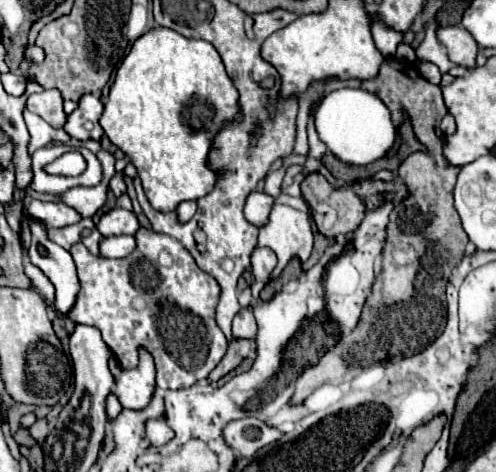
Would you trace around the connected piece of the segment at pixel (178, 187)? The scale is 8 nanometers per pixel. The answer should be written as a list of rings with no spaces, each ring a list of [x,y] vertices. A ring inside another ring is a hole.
[[[152,28],[150,32],[146,32],[144,36],[140,36],[140,38],[134,42],[130,54],[124,58],[122,66],[118,68],[116,78],[114,78],[114,84],[112,84],[110,94],[108,94],[108,100],[106,100],[106,104],[104,104],[104,112],[102,112],[102,118],[100,118],[100,126],[104,128],[104,134],[110,138],[110,142],[112,142],[114,146],[118,146],[118,148],[130,158],[130,162],[136,166],[138,176],[140,176],[142,186],[144,186],[144,192],[146,192],[148,202],[152,204],[152,208],[158,210],[158,212],[174,212],[182,200],[198,200],[198,198],[210,194],[210,192],[214,190],[214,186],[218,184],[218,180],[224,178],[224,170],[212,170],[212,168],[208,166],[208,162],[210,162],[210,150],[212,150],[212,144],[214,144],[214,136],[222,130],[222,126],[224,126],[226,122],[240,122],[240,120],[242,120],[242,110],[240,110],[238,98],[238,90],[236,90],[234,82],[230,80],[230,76],[226,74],[224,64],[222,64],[222,60],[220,60],[220,54],[216,52],[216,48],[214,48],[210,42],[186,38],[186,36],[182,36],[182,34],[178,34],[178,32],[170,30],[170,28]]]

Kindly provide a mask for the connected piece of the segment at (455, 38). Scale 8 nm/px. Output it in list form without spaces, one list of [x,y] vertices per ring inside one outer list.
[[[448,26],[448,28],[438,28],[438,38],[446,46],[448,56],[454,64],[464,66],[464,68],[476,68],[478,46],[472,34],[456,26]]]

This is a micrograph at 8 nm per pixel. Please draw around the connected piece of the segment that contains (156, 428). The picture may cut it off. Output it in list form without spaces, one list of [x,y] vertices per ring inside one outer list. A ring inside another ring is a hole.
[[[164,418],[148,420],[146,422],[146,438],[150,440],[152,446],[164,446],[166,442],[170,442],[174,438],[174,432],[170,430],[170,426],[166,424]]]

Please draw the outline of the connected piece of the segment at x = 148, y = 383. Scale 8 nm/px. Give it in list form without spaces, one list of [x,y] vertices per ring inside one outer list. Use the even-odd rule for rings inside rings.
[[[140,350],[140,366],[136,370],[124,370],[116,378],[114,394],[122,408],[144,410],[154,394],[154,362],[146,350]]]

